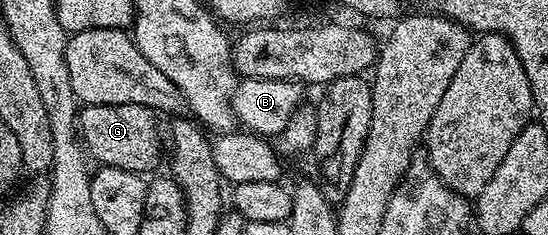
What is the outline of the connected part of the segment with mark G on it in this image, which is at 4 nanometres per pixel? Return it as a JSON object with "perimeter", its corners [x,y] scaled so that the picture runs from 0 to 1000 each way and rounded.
{"perimeter":[[[257,443],[153,447],[141,506],[141,570],[168,677],[181,706],[212,706],[261,740],[276,723],[294,672],[294,553],[283,523],[286,485]]]}

